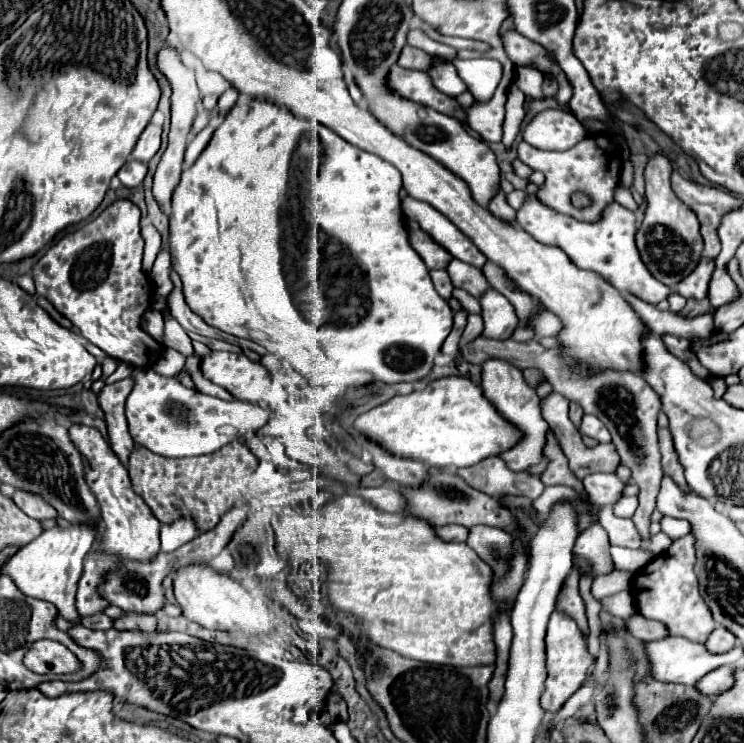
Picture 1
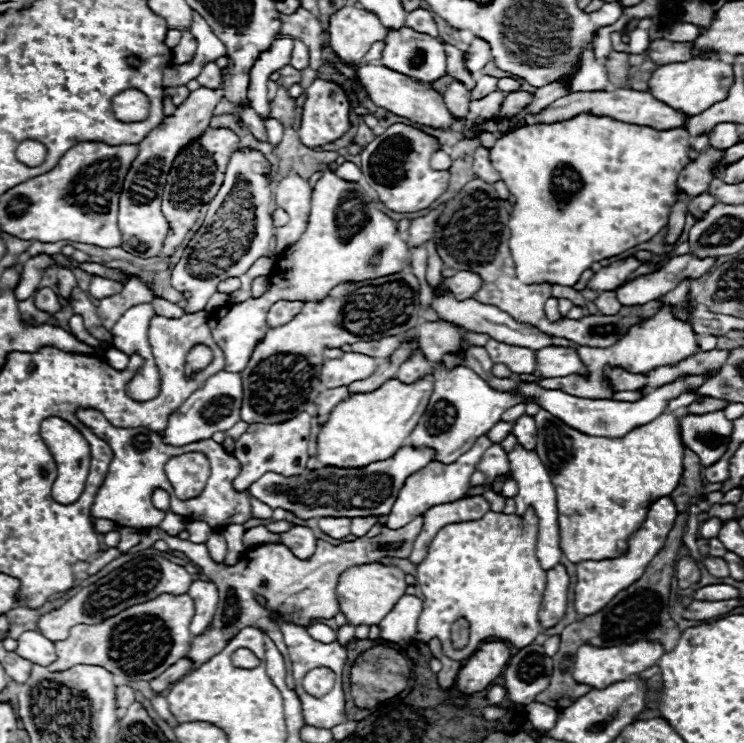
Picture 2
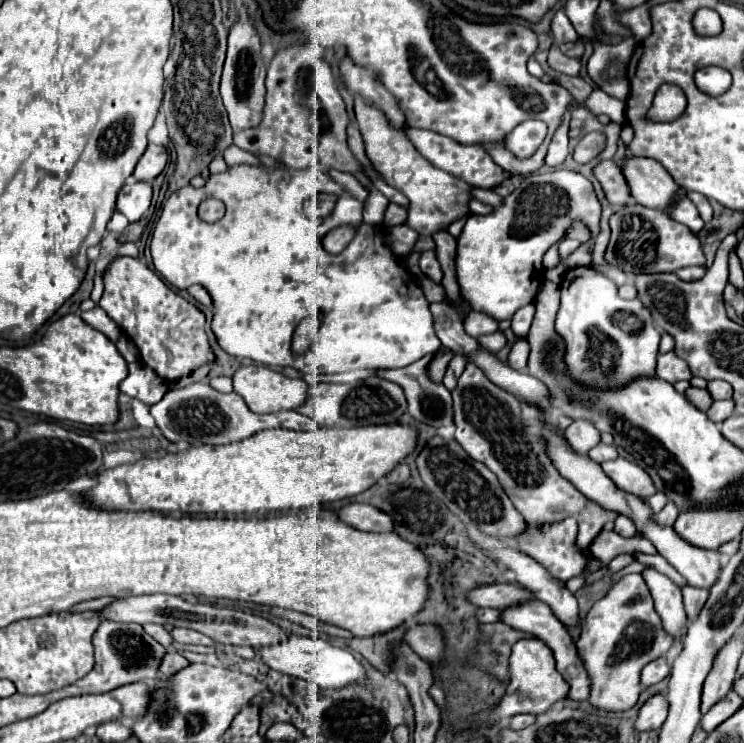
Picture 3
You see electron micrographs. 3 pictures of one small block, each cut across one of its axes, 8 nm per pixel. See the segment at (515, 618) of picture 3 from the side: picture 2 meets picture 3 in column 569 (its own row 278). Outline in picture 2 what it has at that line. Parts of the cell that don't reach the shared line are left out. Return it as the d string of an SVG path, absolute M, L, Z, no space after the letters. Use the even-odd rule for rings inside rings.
M682 254L670 258L662 270L636 276L616 288L616 296L624 306L646 304L664 296L668 290L676 288L684 278L700 278L716 264L716 258L696 258L694 254Z

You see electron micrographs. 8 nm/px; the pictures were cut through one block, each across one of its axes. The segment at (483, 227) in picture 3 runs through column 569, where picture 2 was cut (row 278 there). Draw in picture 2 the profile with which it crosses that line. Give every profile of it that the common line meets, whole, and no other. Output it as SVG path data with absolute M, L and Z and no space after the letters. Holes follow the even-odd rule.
M256 150L234 152L226 178L218 194L208 204L204 224L184 248L180 262L172 270L172 286L178 292L190 292L186 312L204 310L208 298L216 292L218 282L242 276L258 258L268 254L268 244L274 236L270 216L270 162Z

